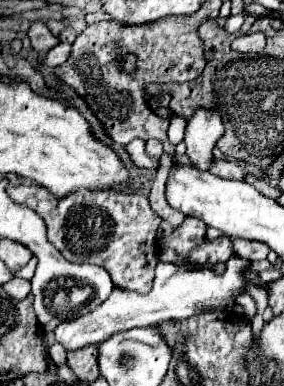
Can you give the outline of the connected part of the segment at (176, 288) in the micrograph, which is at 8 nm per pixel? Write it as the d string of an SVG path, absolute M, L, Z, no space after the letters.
M231 256L227 260L225 274L215 274L207 268L189 270L173 262L159 262L155 270L153 290L149 294L115 288L111 296L93 312L69 322L61 322L61 326L54 330L55 338L65 346L65 350L79 350L89 344L101 344L105 338L111 338L113 334L125 332L135 326L149 326L163 320L183 320L205 310L229 310L235 304L235 296L245 292L245 282L241 275L244 265L250 265L250 262L239 256Z

